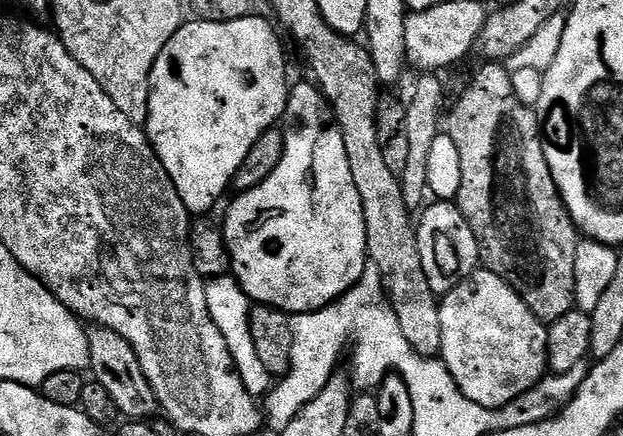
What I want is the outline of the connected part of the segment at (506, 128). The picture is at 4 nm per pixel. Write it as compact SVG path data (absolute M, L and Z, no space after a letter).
M484 63L481 66L480 70L475 70L472 73L472 82L466 91L466 95L462 95L462 99L458 99L458 103L451 105L446 113L446 132L450 135L450 139L454 139L454 147L458 147L458 156L462 159L462 187L456 196L455 205L465 216L466 221L477 237L477 247L480 249L479 260L482 262L483 268L489 269L494 275L498 275L503 279L524 300L526 307L530 307L530 311L534 311L534 315L539 321L551 323L562 319L562 315L566 315L576 309L574 255L576 254L578 230L576 224L570 219L570 215L564 206L564 200L560 198L560 193L556 189L556 184L552 178L552 172L544 154L542 122L537 110L533 106L522 104L518 99L518 95L514 95L512 74L507 68L504 70L505 66L503 64Z

